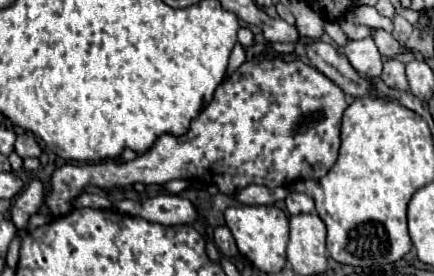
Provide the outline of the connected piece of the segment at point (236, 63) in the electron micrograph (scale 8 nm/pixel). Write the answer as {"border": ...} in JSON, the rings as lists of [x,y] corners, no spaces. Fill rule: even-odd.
{"border":[[[237,43],[237,47],[231,51],[231,59],[229,59],[229,65],[227,65],[227,75],[225,75],[223,81],[227,81],[231,77],[231,73],[235,73],[235,69],[239,69],[243,63],[245,63],[245,51]]]}

